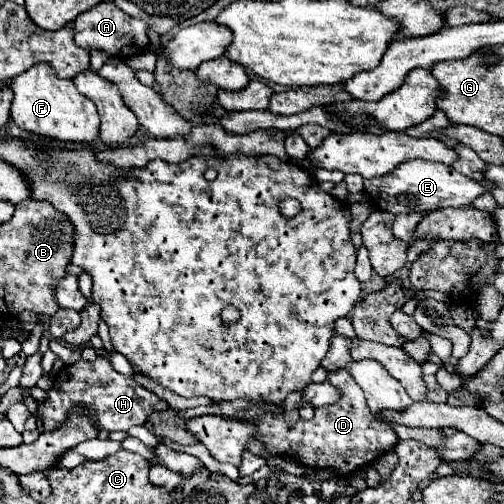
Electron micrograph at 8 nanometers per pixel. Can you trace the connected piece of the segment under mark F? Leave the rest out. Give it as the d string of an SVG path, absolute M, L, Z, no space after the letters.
M35 65L27 69L17 79L9 83L15 91L15 99L11 105L11 119L25 131L35 133L45 139L55 139L63 143L89 143L95 145L99 139L99 115L95 103L75 89L75 85L67 79L55 77L51 65Z

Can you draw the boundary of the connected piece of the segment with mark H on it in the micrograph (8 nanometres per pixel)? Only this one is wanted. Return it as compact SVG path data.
M99 355L95 359L95 363L83 361L83 365L85 367L79 367L79 363L77 363L71 367L71 371L65 369L59 375L61 383L55 383L55 387L49 391L49 401L39 403L41 413L43 413L41 421L43 421L45 431L55 431L57 427L61 427L61 423L67 419L67 413L75 405L75 401L83 401L89 407L93 419L101 425L101 429L107 429L107 431L127 431L133 425L145 425L149 413L169 409L167 401L163 401L155 393L143 389L129 377L117 373L113 369L113 365L109 363L109 359Z

